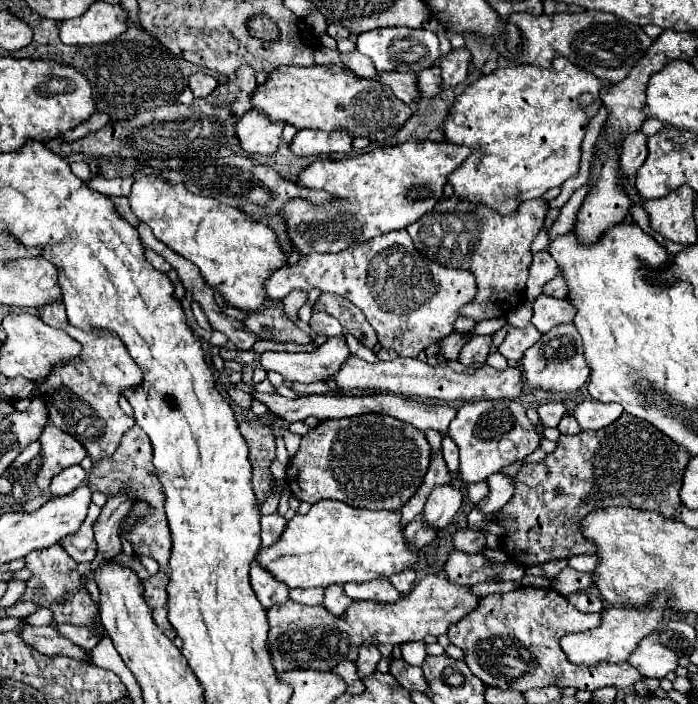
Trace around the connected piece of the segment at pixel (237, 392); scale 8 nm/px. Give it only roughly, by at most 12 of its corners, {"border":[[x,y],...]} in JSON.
{"border":[[231,388],[229,398],[239,408],[251,408],[253,396],[243,388]]}

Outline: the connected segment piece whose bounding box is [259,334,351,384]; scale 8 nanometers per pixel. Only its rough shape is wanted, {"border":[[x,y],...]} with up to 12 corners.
{"border":[[345,336],[313,352],[263,352],[259,364],[285,382],[337,374],[351,352]]}

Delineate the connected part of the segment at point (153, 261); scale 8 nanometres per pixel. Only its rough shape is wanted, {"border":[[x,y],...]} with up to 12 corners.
{"border":[[145,248],[145,258],[155,270],[171,268],[157,252]]}

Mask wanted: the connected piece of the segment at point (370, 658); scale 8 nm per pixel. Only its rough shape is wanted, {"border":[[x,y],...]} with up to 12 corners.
{"border":[[361,644],[357,670],[365,678],[377,670],[381,652],[375,644]]}

